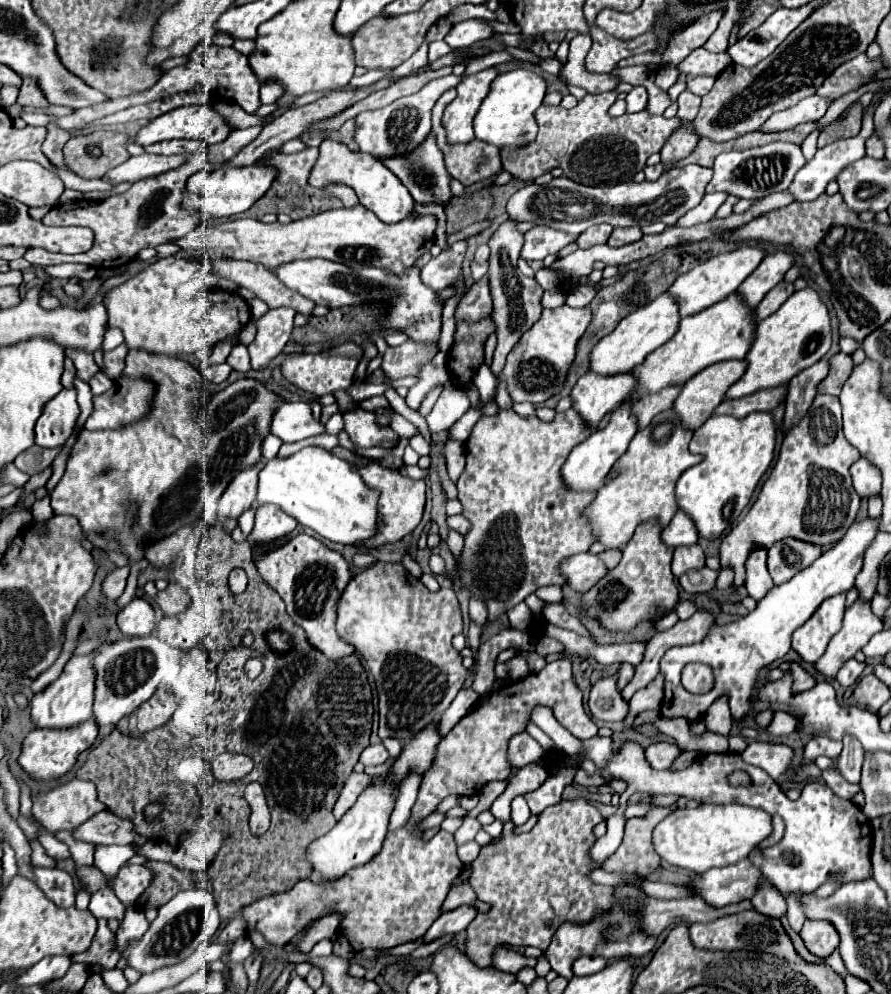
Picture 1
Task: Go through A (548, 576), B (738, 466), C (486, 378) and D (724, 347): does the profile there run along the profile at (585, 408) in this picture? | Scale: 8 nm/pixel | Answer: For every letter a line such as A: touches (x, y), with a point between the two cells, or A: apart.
A: touches (581, 419)
B: apart
C: apart
D: touches (633, 387)

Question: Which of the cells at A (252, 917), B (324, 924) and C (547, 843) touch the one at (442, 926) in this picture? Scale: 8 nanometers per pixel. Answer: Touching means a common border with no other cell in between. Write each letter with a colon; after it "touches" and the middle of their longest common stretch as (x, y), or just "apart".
A: touches (430, 924)
B: apart
C: touches (471, 921)

